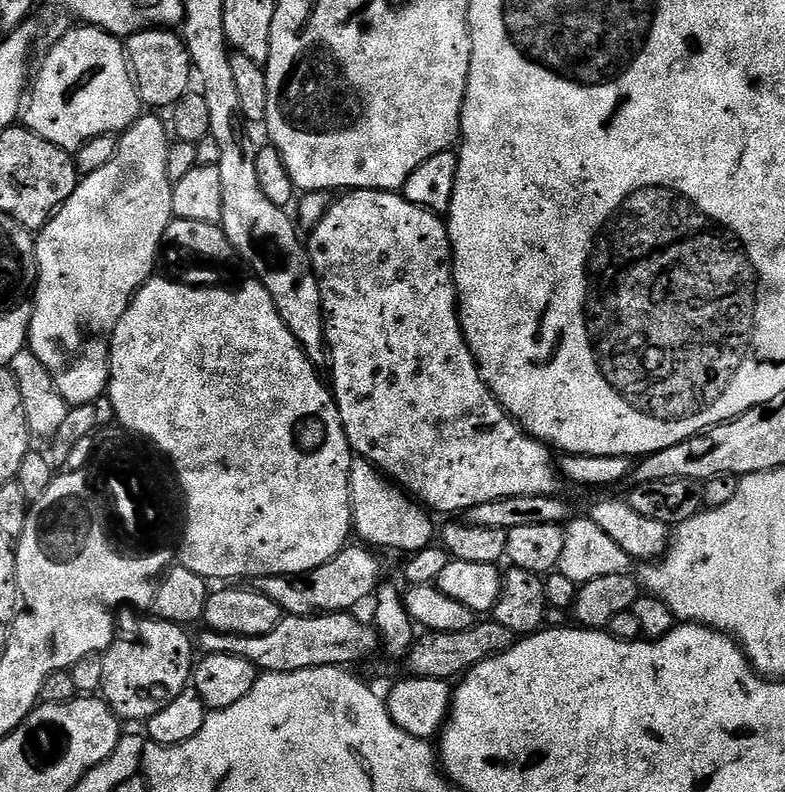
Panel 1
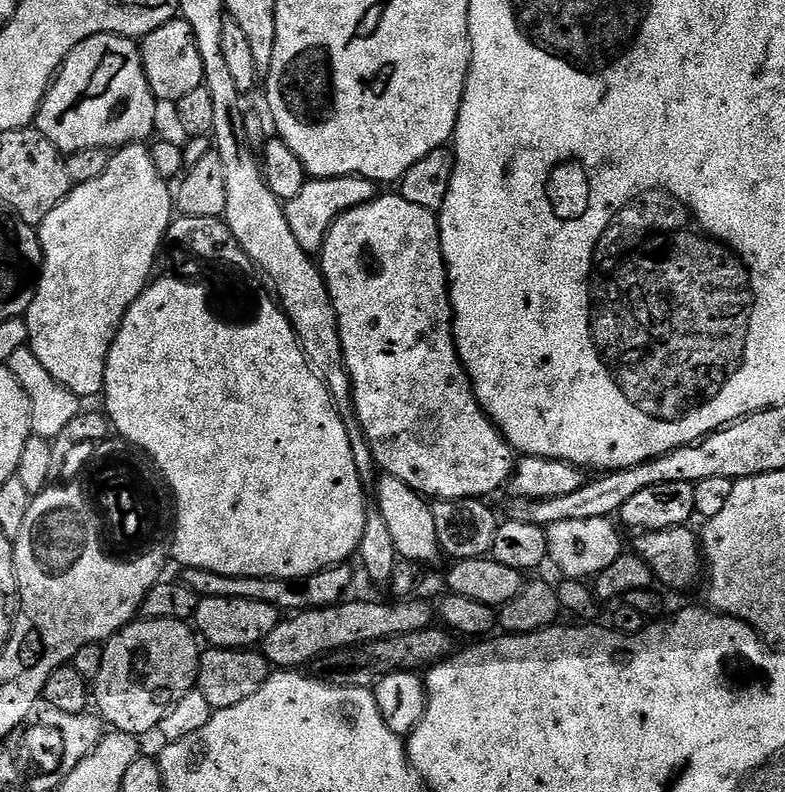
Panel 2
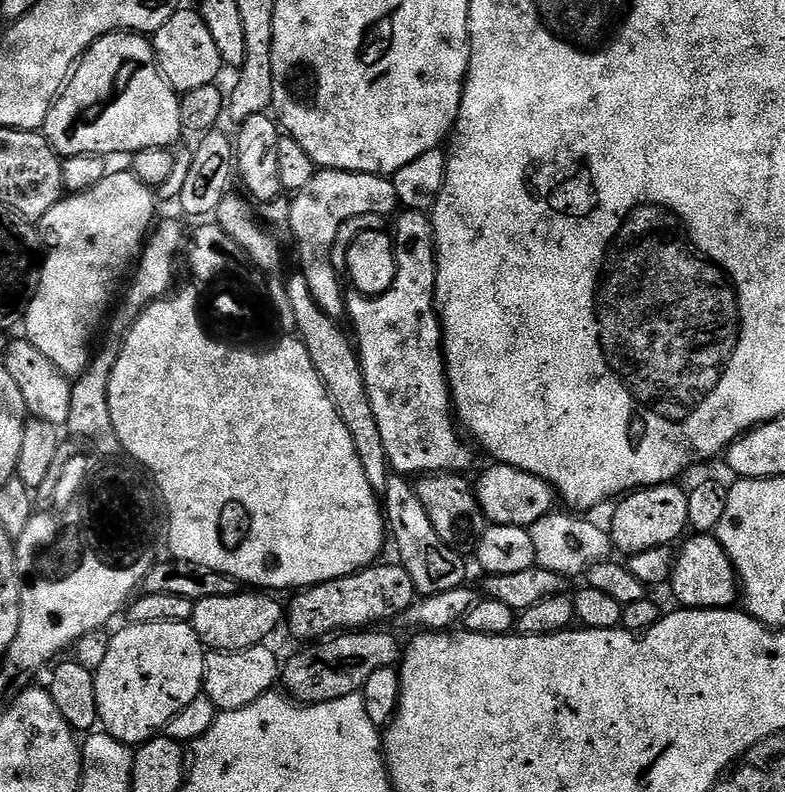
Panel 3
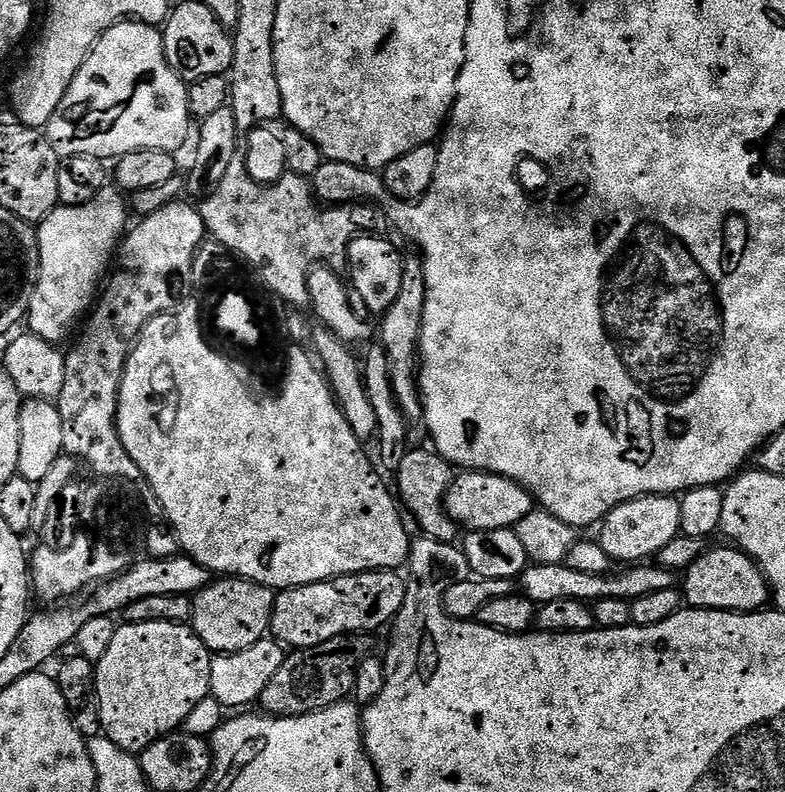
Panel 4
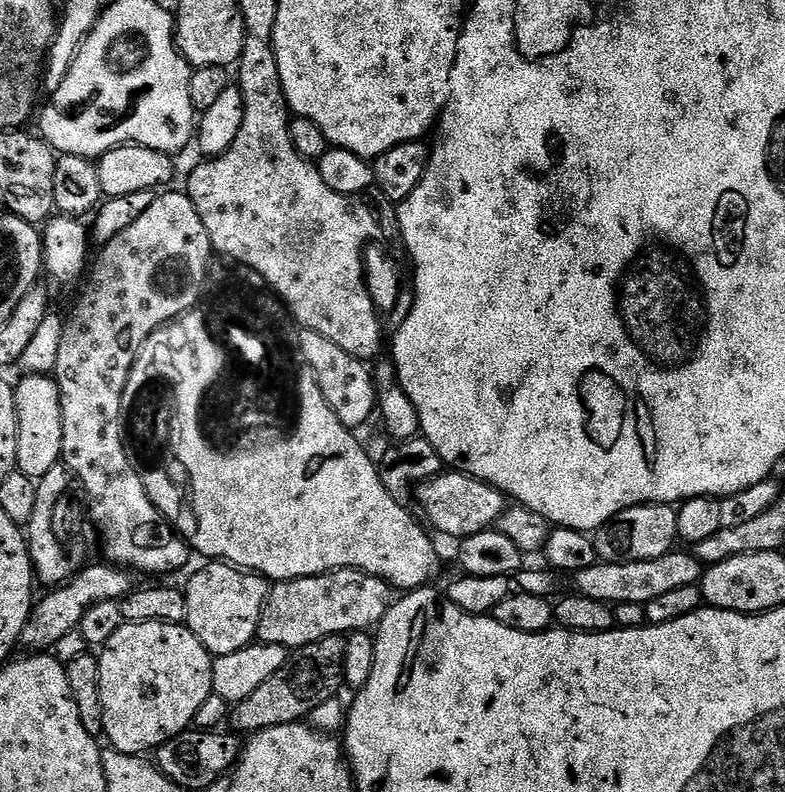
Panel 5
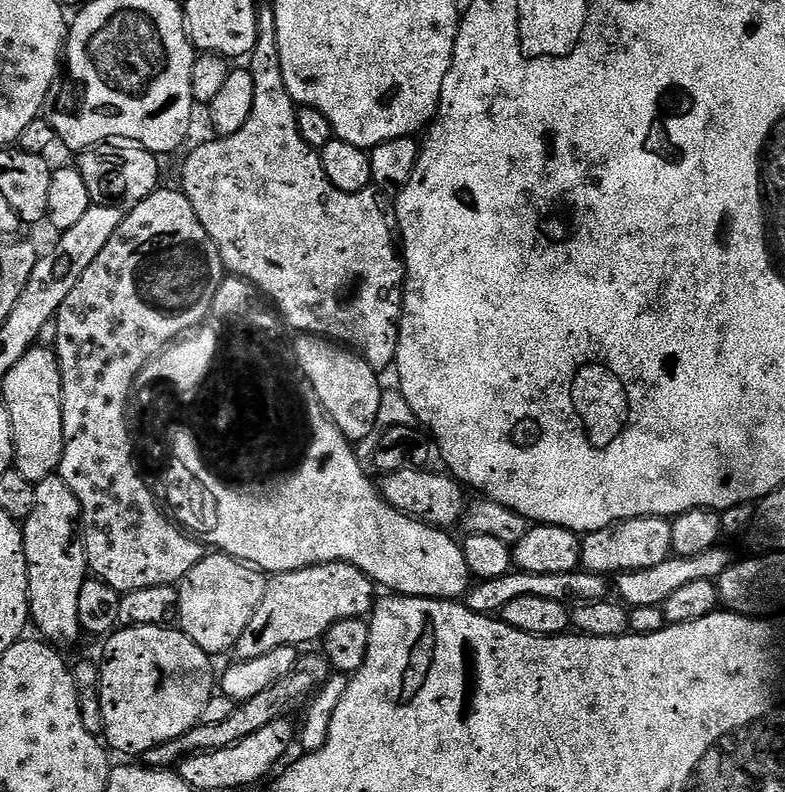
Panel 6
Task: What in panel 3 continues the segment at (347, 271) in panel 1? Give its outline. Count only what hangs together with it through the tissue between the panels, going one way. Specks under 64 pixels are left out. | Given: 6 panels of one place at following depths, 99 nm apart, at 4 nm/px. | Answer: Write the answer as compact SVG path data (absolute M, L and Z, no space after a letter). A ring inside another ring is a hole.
M401 211L395 217L396 232L394 243L397 260L397 277L393 285L380 296L364 296L352 294L347 297L347 319L352 319L351 331L354 333L356 350L360 354L360 365L364 371L366 394L370 398L370 406L374 409L374 422L378 422L378 434L382 434L382 446L386 446L388 467L393 473L405 478L419 478L434 472L467 473L467 468L472 464L472 452L460 441L461 429L454 415L452 406L452 391L448 389L448 371L444 365L444 329L440 326L440 314L436 310L436 237L432 234L431 219L422 212Z

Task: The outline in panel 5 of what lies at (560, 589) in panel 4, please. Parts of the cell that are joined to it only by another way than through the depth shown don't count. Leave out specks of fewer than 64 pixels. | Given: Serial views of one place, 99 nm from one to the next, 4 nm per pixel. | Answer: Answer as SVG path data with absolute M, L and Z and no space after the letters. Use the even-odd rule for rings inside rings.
M673 550L662 554L662 558L650 558L650 562L597 562L586 570L575 573L575 591L586 598L594 598L603 604L624 603L649 604L654 598L667 592L679 590L681 586L694 586L704 577L705 565L691 551Z

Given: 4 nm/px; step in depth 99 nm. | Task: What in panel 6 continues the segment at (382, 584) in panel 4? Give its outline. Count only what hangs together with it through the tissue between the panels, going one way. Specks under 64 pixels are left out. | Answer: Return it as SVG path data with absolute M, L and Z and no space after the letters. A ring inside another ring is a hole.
M315 564L302 570L275 573L266 586L266 594L254 610L254 618L250 618L250 626L242 630L242 638L238 638L234 649L236 660L262 658L262 654L270 654L270 650L278 650L278 646L301 646L311 640L319 641L340 620L359 620L367 617L374 607L374 585L362 570L352 564Z

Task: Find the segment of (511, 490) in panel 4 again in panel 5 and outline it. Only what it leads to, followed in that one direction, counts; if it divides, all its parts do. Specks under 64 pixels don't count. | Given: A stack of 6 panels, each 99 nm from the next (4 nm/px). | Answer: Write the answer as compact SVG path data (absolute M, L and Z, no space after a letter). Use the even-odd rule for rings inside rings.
M455 470L441 471L433 480L420 485L414 493L414 500L415 503L420 503L420 508L424 511L423 519L429 525L432 523L442 535L453 536L453 541L456 542L493 527L506 507L503 492L465 472Z

